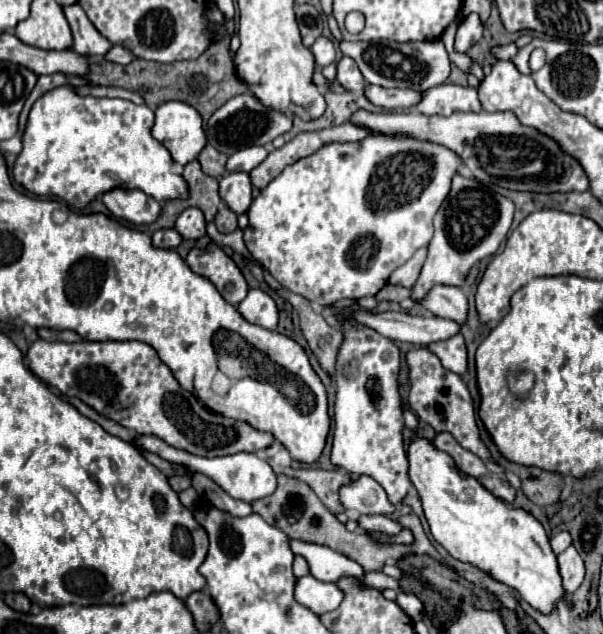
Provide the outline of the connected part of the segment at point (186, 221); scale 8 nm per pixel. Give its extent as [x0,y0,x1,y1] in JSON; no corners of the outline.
[175,207,205,241]

